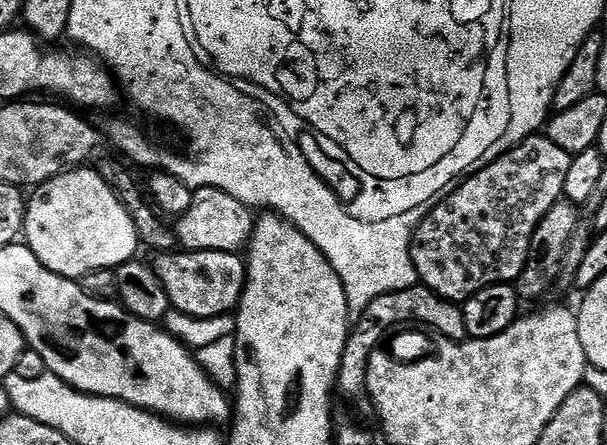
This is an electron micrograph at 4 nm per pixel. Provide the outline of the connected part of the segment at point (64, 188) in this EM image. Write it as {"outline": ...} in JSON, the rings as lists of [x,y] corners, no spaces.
{"outline":[[[91,165],[77,167],[74,171],[63,171],[30,192],[25,243],[50,271],[76,281],[94,271],[110,271],[118,269],[123,263],[132,262],[136,258],[135,250],[141,247],[133,217],[129,217],[117,193],[113,193],[103,176]]]}

